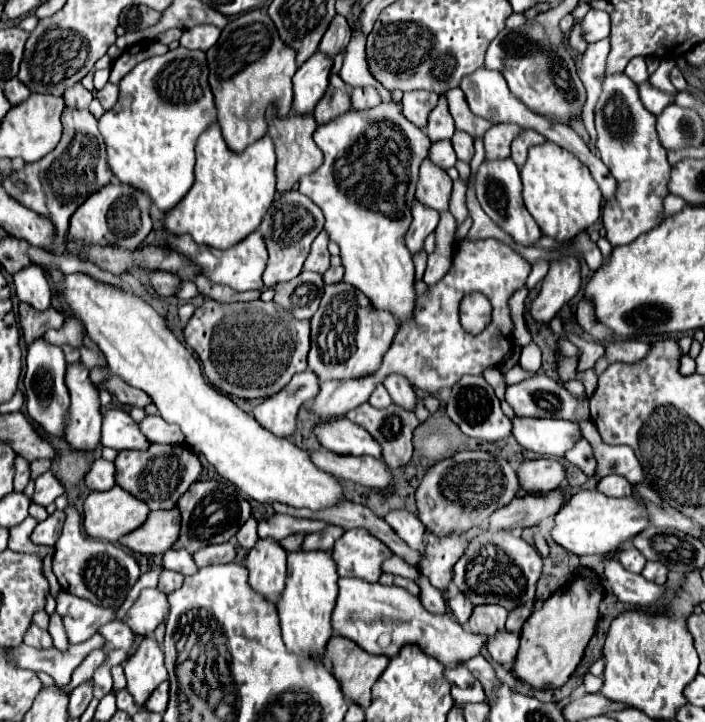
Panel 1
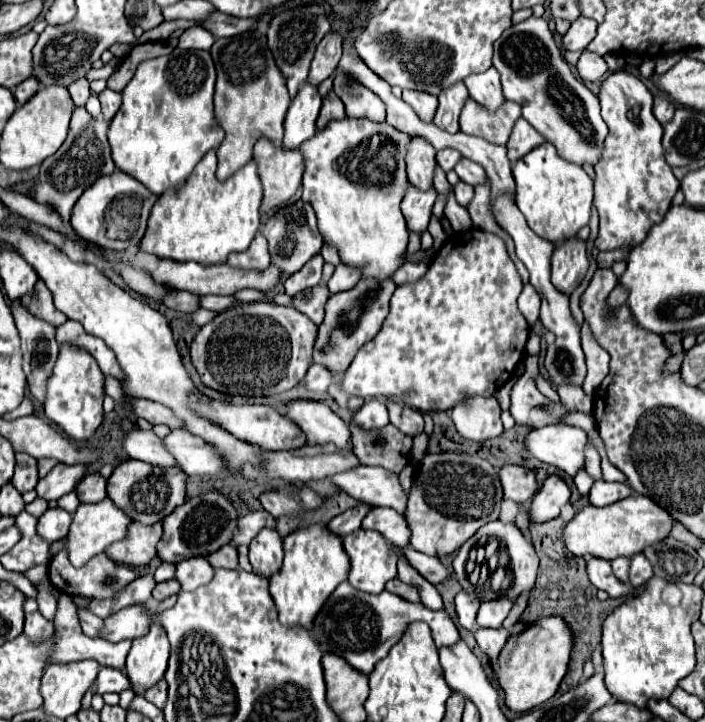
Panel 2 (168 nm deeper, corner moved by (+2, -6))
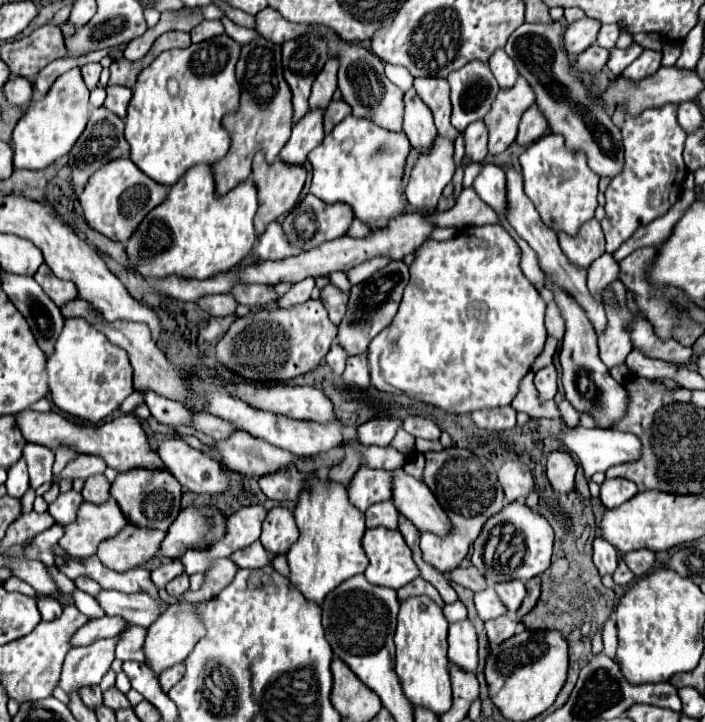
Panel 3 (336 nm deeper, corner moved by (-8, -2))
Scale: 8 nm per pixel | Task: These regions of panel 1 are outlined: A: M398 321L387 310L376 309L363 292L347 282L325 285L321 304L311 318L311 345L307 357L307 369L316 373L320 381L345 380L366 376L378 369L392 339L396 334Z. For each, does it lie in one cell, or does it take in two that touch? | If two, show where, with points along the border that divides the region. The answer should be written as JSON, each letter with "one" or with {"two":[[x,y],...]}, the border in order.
{"A":"one"}

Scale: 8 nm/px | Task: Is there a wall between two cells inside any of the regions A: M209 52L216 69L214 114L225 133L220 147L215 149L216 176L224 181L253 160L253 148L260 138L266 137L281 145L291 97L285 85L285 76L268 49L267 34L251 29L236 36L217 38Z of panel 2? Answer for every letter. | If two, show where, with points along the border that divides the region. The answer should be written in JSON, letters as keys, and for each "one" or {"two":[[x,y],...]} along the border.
{"A":"one"}

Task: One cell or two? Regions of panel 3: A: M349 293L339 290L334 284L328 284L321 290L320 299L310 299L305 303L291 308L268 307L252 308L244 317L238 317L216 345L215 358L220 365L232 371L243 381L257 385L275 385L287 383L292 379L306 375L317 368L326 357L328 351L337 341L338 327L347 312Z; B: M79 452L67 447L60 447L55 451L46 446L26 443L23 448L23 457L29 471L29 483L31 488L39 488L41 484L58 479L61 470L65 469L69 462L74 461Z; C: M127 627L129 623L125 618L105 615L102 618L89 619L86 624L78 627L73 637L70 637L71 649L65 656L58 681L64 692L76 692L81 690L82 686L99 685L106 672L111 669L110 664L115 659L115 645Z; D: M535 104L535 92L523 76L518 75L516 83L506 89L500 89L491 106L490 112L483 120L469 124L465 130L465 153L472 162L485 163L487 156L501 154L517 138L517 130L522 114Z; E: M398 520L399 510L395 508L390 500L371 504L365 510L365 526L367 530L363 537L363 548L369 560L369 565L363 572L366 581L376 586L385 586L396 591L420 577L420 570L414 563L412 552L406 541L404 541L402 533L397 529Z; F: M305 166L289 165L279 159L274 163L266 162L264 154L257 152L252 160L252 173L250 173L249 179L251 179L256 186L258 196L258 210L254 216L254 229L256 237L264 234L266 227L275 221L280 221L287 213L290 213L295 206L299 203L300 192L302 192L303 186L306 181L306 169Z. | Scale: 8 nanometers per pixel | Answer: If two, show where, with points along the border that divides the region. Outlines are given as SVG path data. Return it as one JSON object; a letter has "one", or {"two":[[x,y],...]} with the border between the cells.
{"A":{"two":[[320,298],[329,319],[337,327]]},"B":{"two":[[55,451],[52,473],[56,479]]},"C":{"two":[[120,633],[118,632],[111,637],[97,639],[87,645],[71,647]]},"D":{"two":[[483,119],[488,130],[486,148],[489,155]]},"E":{"two":[[367,529],[379,526],[396,529]]},"F":"one"}

